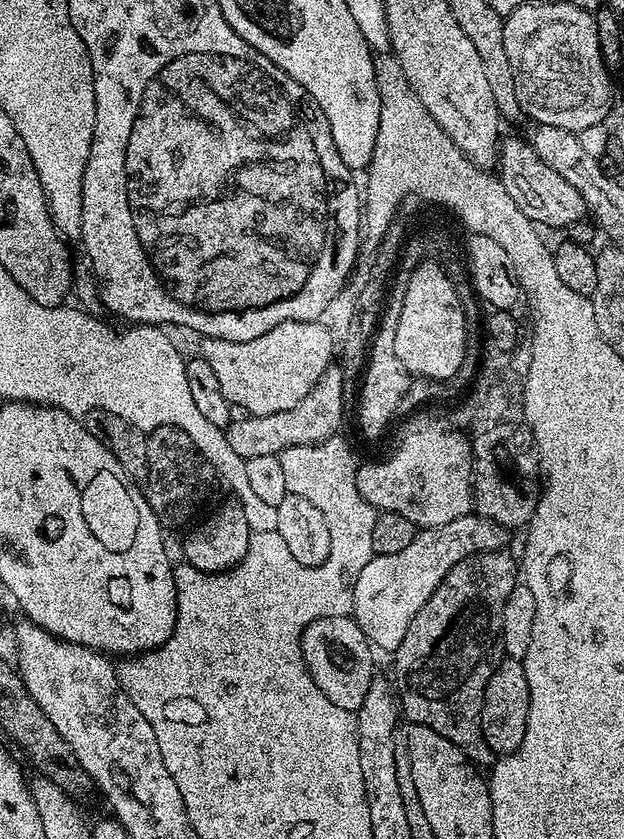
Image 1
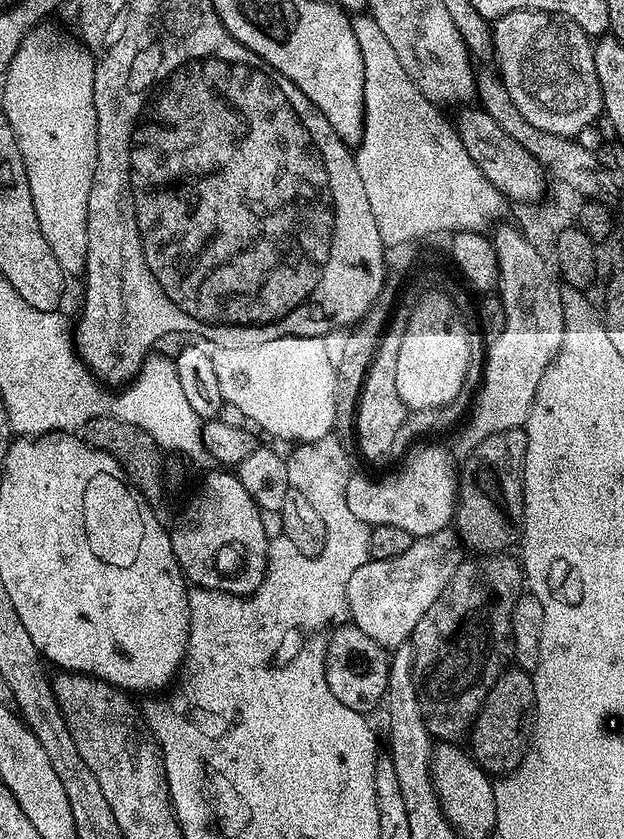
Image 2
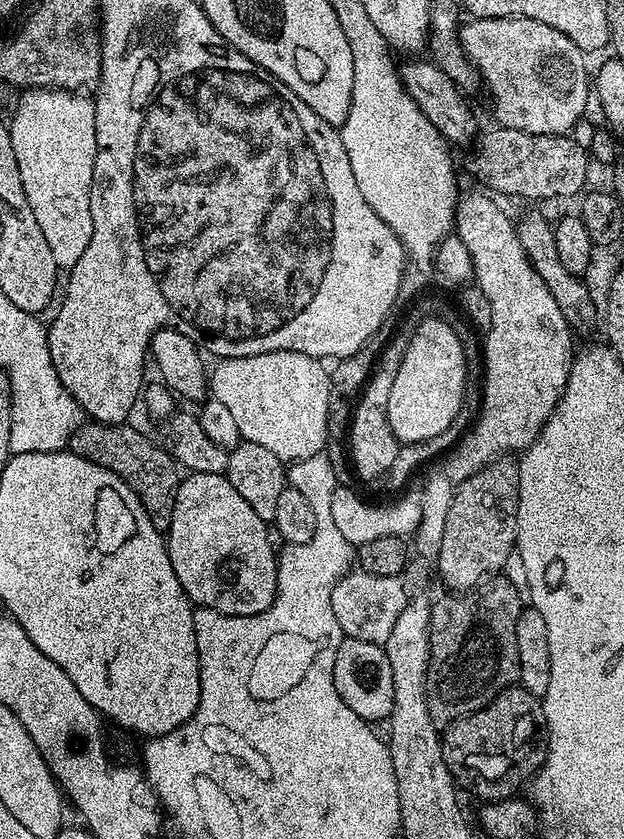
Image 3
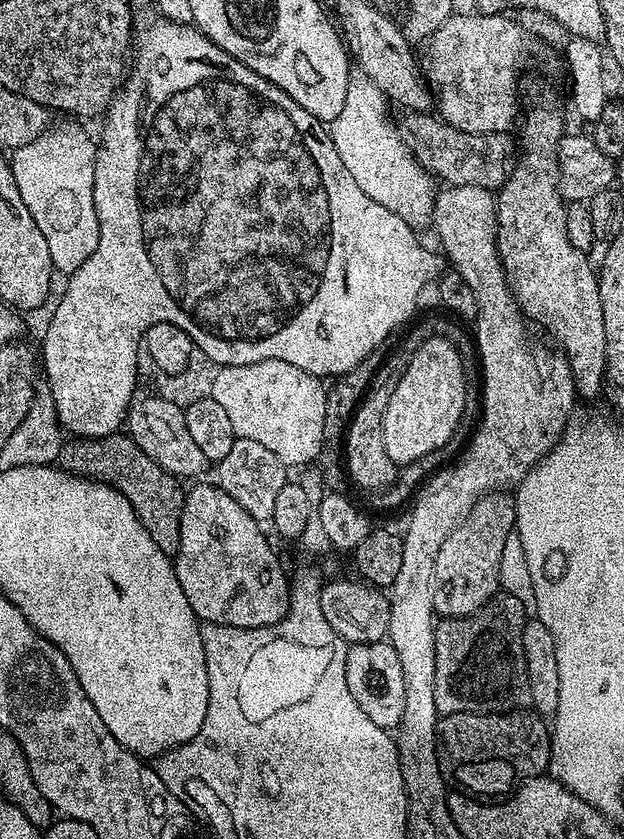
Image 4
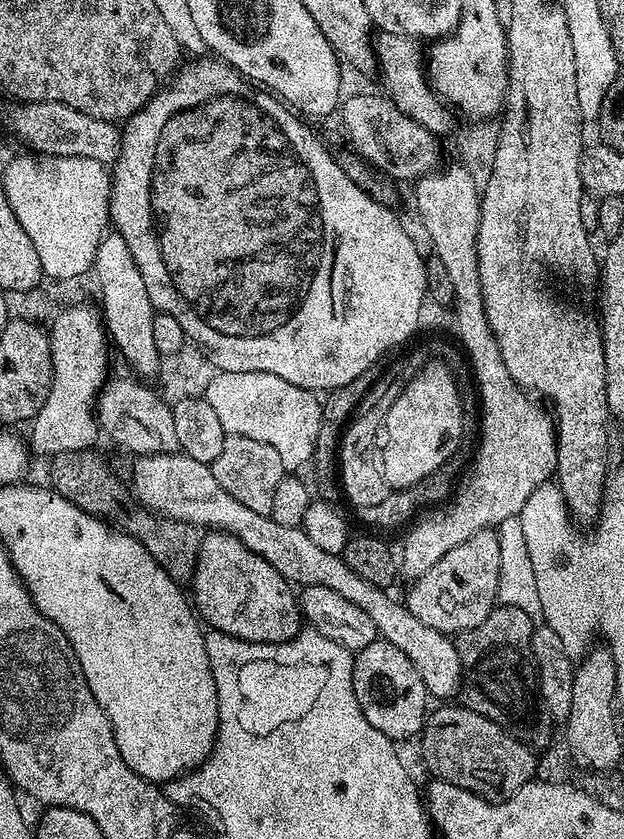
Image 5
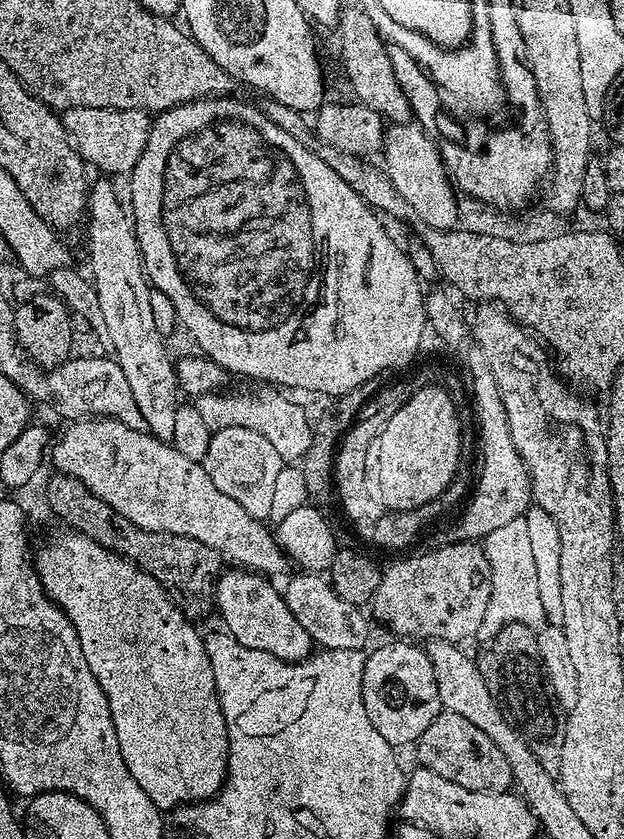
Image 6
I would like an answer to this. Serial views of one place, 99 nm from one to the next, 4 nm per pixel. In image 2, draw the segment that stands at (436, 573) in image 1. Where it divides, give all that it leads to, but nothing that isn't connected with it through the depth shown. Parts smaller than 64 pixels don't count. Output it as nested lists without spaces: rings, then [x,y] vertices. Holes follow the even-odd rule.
[[[445,530],[413,539],[406,554],[390,560],[365,560],[348,583],[348,614],[362,634],[374,638],[385,650],[411,641],[418,618],[438,602],[438,594],[446,590],[446,582],[454,578],[454,570],[462,563],[462,545],[455,531]]]

